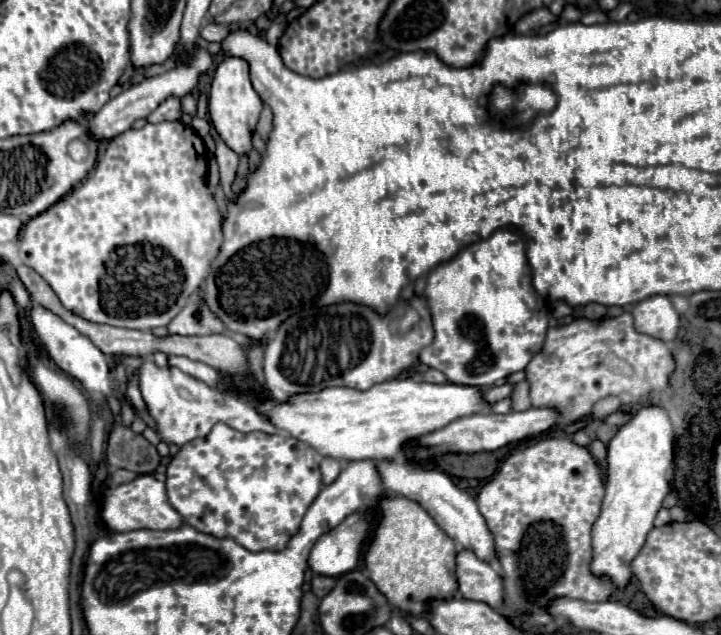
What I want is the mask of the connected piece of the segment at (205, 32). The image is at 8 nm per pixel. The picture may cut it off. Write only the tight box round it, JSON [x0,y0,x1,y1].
[199,22,241,42]

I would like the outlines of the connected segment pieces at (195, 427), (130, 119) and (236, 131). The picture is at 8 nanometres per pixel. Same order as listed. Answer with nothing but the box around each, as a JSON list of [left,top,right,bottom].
[[133,360,275,446],[89,48,213,140],[209,58,263,154]]

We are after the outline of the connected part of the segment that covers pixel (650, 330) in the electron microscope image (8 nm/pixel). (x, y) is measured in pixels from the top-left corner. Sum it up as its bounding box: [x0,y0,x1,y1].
[633,296,679,342]

